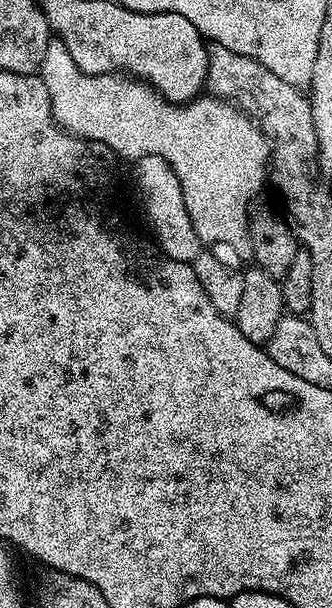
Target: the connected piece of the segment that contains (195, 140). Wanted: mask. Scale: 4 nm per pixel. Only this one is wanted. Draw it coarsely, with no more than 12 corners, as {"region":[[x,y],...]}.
{"region":[[49,40],[66,131],[167,161],[202,244],[252,252],[271,152],[216,97],[88,75]]}

